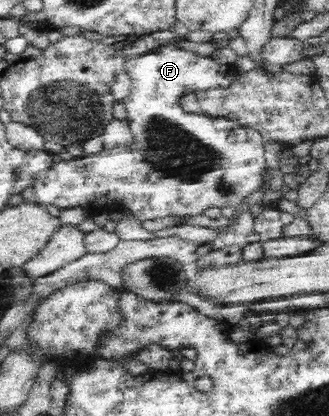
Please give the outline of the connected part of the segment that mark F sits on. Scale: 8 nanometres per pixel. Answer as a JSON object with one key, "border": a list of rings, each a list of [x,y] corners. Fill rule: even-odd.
{"border":[[[163,45],[142,54],[137,58],[127,59],[125,61],[125,73],[131,77],[132,86],[129,95],[123,103],[127,109],[126,121],[133,133],[133,142],[127,147],[117,147],[112,149],[103,149],[100,153],[94,155],[85,154],[79,158],[73,158],[68,161],[53,163],[43,173],[39,173],[33,184],[34,195],[32,201],[36,204],[47,207],[48,205],[57,206],[59,209],[65,208],[83,208],[88,217],[93,217],[96,213],[117,211],[119,206],[128,208],[139,220],[153,220],[154,218],[165,218],[165,216],[185,216],[185,214],[201,214],[204,210],[211,207],[222,209],[223,207],[236,207],[247,198],[249,194],[253,194],[257,190],[257,186],[263,184],[265,178],[265,156],[263,155],[264,140],[260,132],[255,130],[241,129],[238,121],[229,120],[225,117],[208,117],[200,114],[191,114],[180,106],[180,99],[188,93],[194,91],[205,91],[208,89],[223,89],[229,87],[236,79],[239,69],[235,64],[221,64],[211,56],[198,54],[197,52],[189,52],[175,45]]]}

